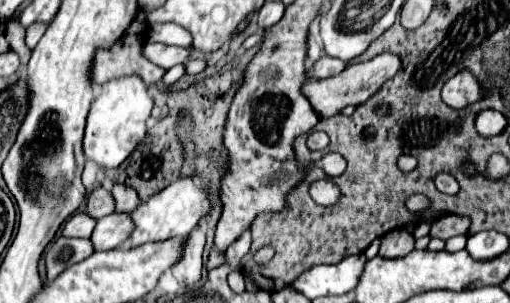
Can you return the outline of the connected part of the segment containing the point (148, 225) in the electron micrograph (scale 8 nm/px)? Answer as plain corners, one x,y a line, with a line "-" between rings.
197,177
189,179
179,179
159,191
157,195
151,195
145,203
141,203
133,213
133,231
129,237
131,247
139,247
151,241
165,241
165,239
175,239
175,237
185,237
197,227
197,223
207,217
209,213
209,197
203,191
203,185

